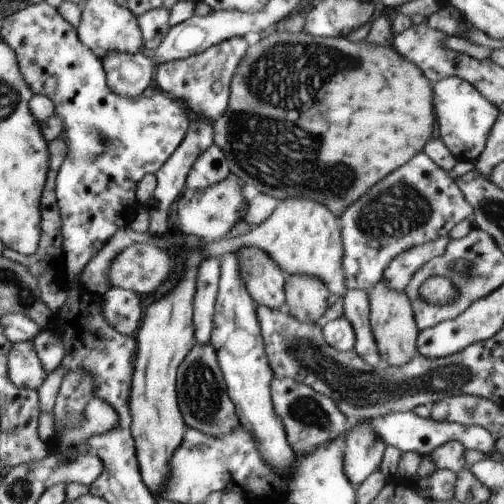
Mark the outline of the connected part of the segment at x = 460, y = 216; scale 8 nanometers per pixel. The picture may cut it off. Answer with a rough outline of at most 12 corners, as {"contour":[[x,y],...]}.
{"contour":[[427,154],[341,214],[347,290],[471,218]]}

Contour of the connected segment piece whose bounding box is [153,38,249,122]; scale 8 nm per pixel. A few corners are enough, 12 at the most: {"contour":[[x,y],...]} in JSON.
{"contour":[[229,38],[157,64],[153,86],[215,122],[247,48]]}

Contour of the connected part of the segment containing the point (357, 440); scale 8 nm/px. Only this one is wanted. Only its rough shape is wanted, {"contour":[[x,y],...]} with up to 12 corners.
{"contour":[[369,424],[343,442],[343,472],[357,488],[379,470],[385,442]]}

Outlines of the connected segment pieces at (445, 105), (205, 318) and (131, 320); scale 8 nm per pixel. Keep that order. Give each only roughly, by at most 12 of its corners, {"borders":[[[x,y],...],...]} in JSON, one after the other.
{"borders":[[[459,78],[433,88],[435,134],[475,162],[499,108]],[[203,258],[193,294],[197,344],[211,340],[219,260]],[[121,288],[103,296],[103,316],[119,334],[141,324],[139,296]]]}

